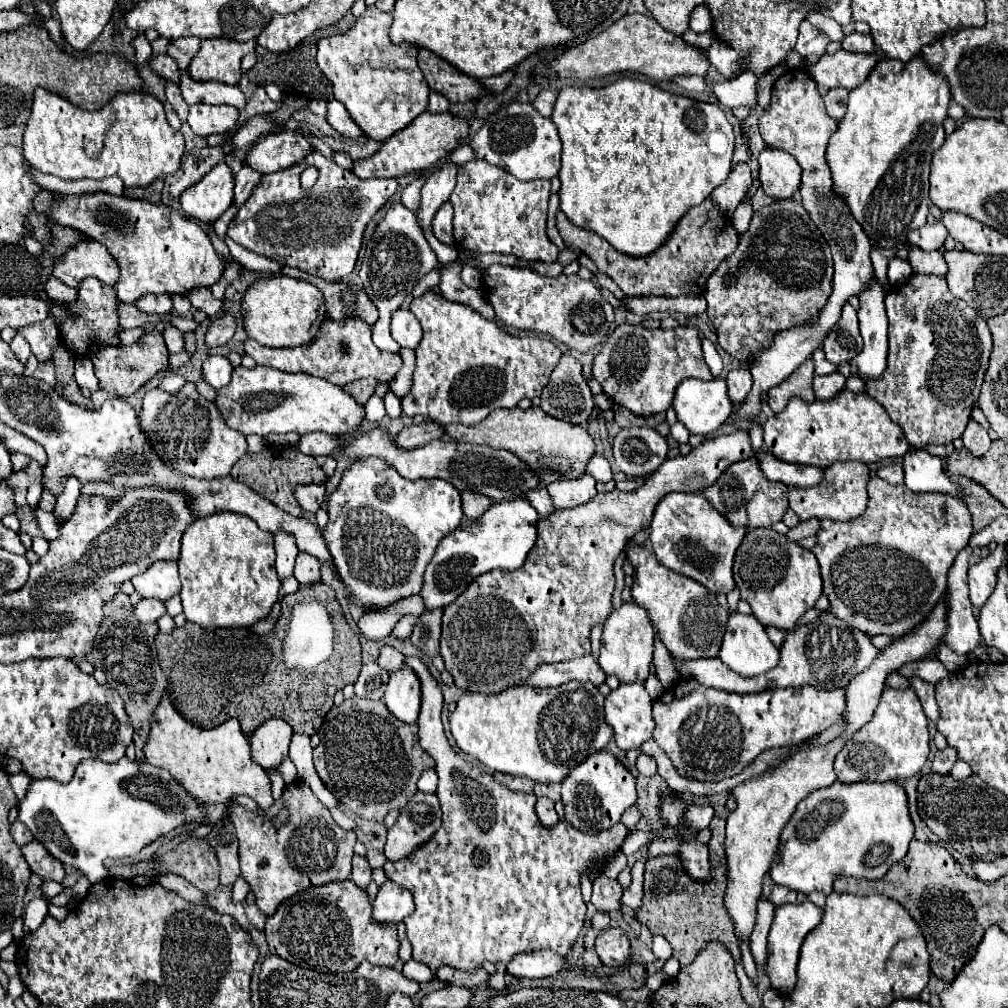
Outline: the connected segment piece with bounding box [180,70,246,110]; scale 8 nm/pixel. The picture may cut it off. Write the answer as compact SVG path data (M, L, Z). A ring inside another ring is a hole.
M182 70L180 92L188 104L228 104L238 110L244 108L244 94L238 86L214 84L214 82L194 82L186 70Z

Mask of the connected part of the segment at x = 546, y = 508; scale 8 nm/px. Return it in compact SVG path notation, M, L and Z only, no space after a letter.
M540 486L540 488L536 488L536 490L530 490L530 492L526 494L526 500L538 510L540 516L548 516L550 512L554 512L554 506L552 506L550 496L548 496L548 492L546 492L544 486Z

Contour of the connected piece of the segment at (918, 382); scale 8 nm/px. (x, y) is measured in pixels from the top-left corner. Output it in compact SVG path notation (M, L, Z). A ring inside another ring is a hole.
M912 274L906 284L892 286L886 296L888 314L888 364L878 378L878 392L866 392L884 406L890 420L896 422L908 444L948 444L964 434L970 412L978 402L980 386L988 370L992 352L992 334L986 320L980 318L972 306L950 294L944 276Z

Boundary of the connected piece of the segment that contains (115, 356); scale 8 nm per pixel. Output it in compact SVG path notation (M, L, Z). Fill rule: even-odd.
M152 330L148 332L138 344L134 346L100 346L90 352L90 360L94 362L96 376L100 380L100 388L106 390L110 396L128 398L138 388L142 388L152 376L168 368L168 348L162 340L162 334Z

